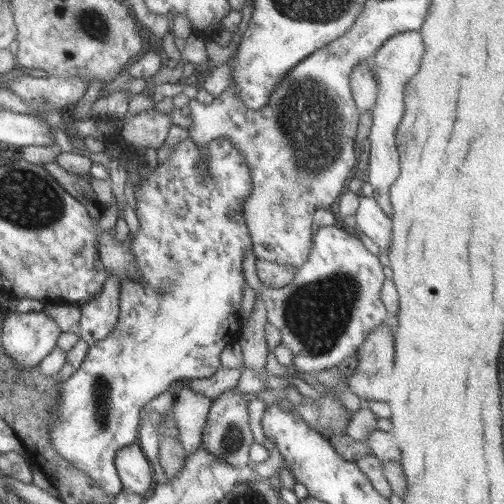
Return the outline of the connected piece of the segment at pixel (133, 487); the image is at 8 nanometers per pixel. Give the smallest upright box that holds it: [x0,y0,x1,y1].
[113,442,155,496]

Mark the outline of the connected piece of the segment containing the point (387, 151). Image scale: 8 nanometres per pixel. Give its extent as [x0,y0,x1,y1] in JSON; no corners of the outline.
[367,32,425,216]

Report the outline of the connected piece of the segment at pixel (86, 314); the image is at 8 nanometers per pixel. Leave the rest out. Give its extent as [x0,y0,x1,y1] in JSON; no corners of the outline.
[77,276,119,346]

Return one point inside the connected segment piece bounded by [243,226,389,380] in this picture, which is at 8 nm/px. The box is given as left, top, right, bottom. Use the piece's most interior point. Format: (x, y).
(324, 314)

